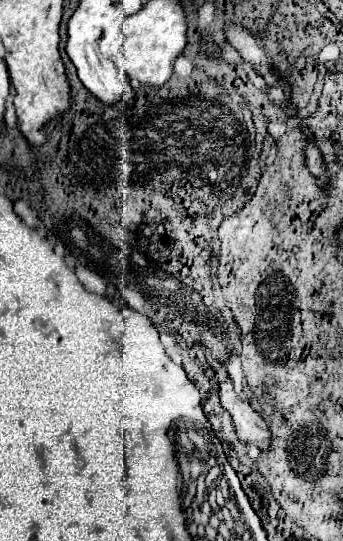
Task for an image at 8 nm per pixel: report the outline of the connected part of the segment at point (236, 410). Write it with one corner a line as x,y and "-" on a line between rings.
207,354
207,360
211,362
211,366
217,372
217,380
219,380
219,398
223,408
227,408
227,412
233,416
235,428
237,428
237,436
243,444
255,444
259,450
267,452
269,444
271,444
271,430
267,426
267,422
263,420
263,416
259,412
255,412
249,402
243,402
235,396
233,390
233,382
229,380
225,368
211,358
211,354

